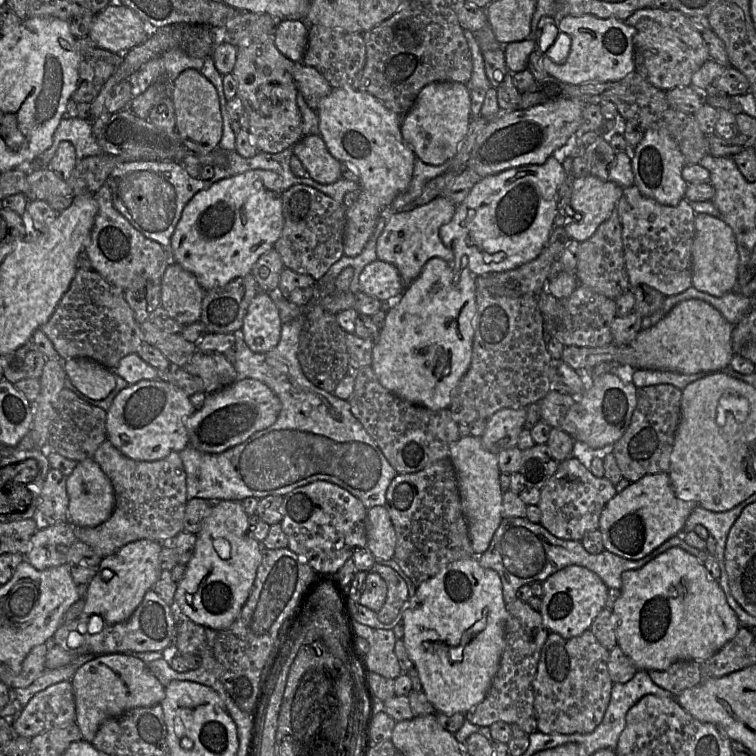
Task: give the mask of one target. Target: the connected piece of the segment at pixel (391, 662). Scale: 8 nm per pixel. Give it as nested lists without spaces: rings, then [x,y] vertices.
[[[356,621],[353,625],[357,636],[366,639],[369,643],[370,649],[365,657],[369,671],[396,679],[402,672],[395,654],[397,639],[394,632],[389,629],[371,628]]]

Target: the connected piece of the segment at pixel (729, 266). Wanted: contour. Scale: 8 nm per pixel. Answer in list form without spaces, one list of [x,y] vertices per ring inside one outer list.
[[[698,213],[692,245],[692,285],[715,297],[735,291],[738,279],[739,253],[732,228],[720,217]]]

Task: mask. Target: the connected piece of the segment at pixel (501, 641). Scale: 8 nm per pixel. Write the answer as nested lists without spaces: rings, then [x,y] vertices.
[[[471,557],[457,560],[448,564],[435,576],[427,581],[422,582],[416,587],[415,595],[408,599],[402,609],[401,623],[404,628],[403,642],[408,654],[408,657],[413,662],[414,667],[418,671],[418,675],[422,682],[423,692],[427,699],[432,703],[437,712],[447,715],[455,713],[466,714],[473,707],[481,703],[492,684],[492,681],[499,669],[502,653],[505,648],[505,624],[507,619],[506,603],[503,599],[502,583],[498,573],[489,568],[484,568],[480,565],[478,557]]]

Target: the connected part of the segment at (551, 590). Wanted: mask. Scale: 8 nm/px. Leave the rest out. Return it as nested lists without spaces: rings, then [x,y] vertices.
[[[567,566],[549,576],[542,584],[543,595],[538,612],[545,628],[565,639],[579,636],[590,629],[594,619],[606,607],[609,588],[597,574],[583,566]]]

